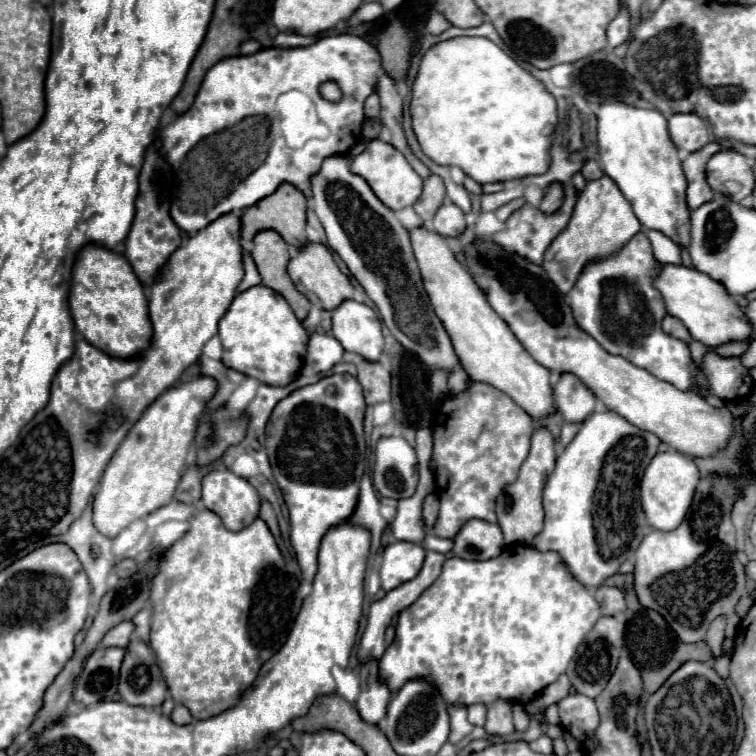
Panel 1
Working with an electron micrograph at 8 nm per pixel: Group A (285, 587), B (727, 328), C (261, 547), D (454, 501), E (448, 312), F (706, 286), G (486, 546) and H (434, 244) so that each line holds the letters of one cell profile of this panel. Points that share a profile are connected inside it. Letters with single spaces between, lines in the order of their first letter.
A C
B F
D
E H
G

